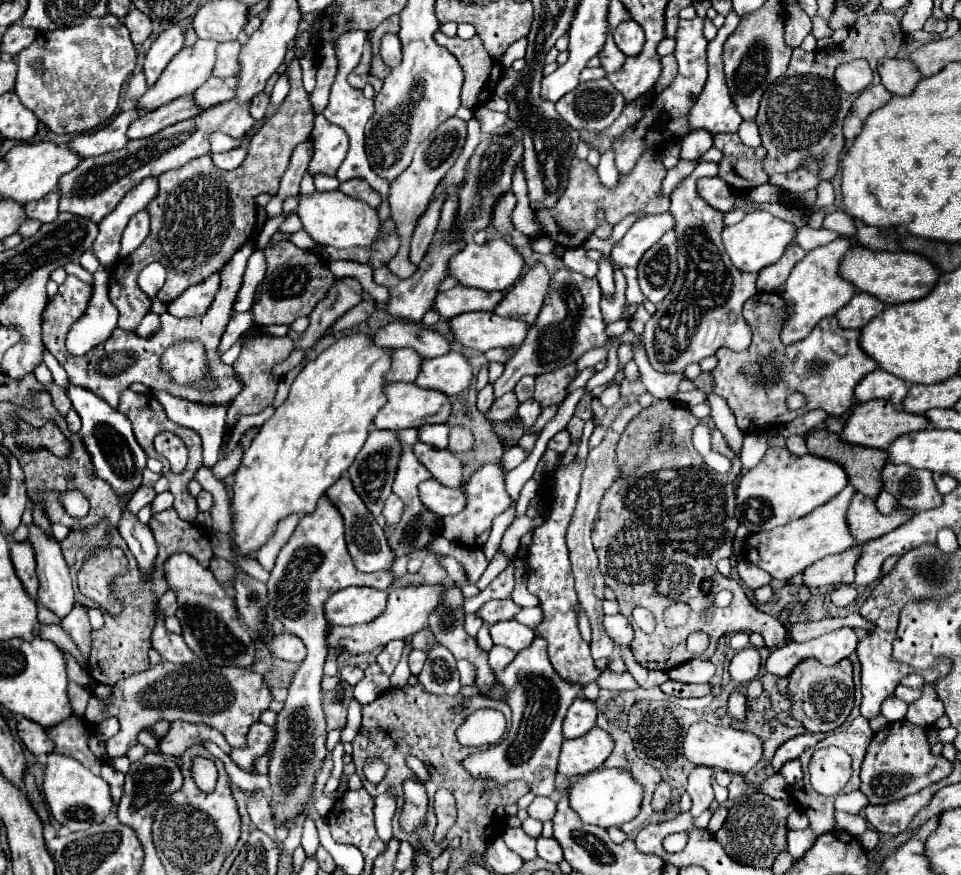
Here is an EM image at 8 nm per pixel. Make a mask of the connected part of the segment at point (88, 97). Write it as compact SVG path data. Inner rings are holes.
M107 14L65 30L39 32L35 42L17 56L15 94L51 132L81 134L113 116L119 94L137 64L127 26Z

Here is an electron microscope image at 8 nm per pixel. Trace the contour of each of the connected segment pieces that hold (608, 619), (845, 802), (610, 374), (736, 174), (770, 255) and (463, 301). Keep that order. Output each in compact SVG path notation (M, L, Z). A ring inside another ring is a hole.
M621 614L615 616L605 616L603 618L603 626L609 634L609 638L615 642L615 646L619 648L631 648L631 640L633 640L633 628L629 624L629 620Z
M853 790L849 794L839 794L835 802L837 802L837 808L839 810L855 812L855 814L859 814L869 804L869 800L865 798L865 794L861 790Z
M613 346L609 350L609 356L607 356L607 368L599 372L595 372L595 376L587 382L587 390L595 388L595 386L601 386L605 382L611 382L617 374L617 346Z
M737 132L717 134L715 146L723 152L719 162L719 178L725 180L735 190L751 190L769 182L769 176L761 168L761 158L767 154L763 146L749 148L745 146Z
M747 212L735 226L723 228L723 246L735 268L741 272L761 272L767 264L773 264L783 254L783 248L795 238L797 228L769 212Z
M455 286L451 290L437 292L431 308L439 312L441 318L453 318L457 314L473 312L473 310L493 310L501 298L503 292L487 292L477 288Z

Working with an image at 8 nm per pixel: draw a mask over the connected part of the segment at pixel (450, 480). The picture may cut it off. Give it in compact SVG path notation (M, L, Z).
M417 442L413 446L413 452L437 482L441 482L443 486L449 486L449 488L461 486L463 464L459 462L459 458L453 452L449 452L447 448L439 450L439 448L433 448L431 444L423 444L423 442Z

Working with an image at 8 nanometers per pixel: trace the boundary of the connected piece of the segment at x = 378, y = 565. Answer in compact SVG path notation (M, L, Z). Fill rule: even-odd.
M343 474L343 480L339 480L339 484L335 484L335 488L327 490L327 498L331 500L331 504L339 510L339 514L343 516L345 522L345 540L347 540L347 550L353 558L353 564L357 570L361 572L377 572L377 570L391 570L393 562L395 562L395 552L389 546L383 528L379 528L379 524L375 522L375 516L371 516L371 512L367 512L367 506L363 504L363 500L357 496L357 492L353 490L353 484L349 480L347 474Z

